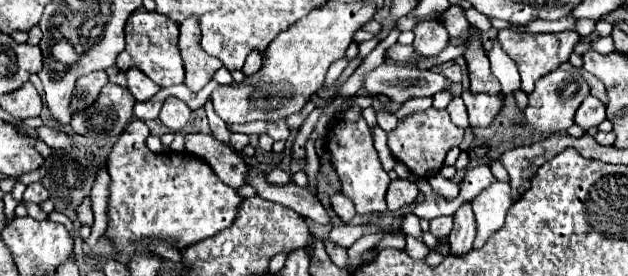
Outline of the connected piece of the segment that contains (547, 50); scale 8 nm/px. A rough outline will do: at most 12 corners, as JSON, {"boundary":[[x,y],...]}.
{"boundary":[[498,33],[522,91],[568,61],[578,33]]}

